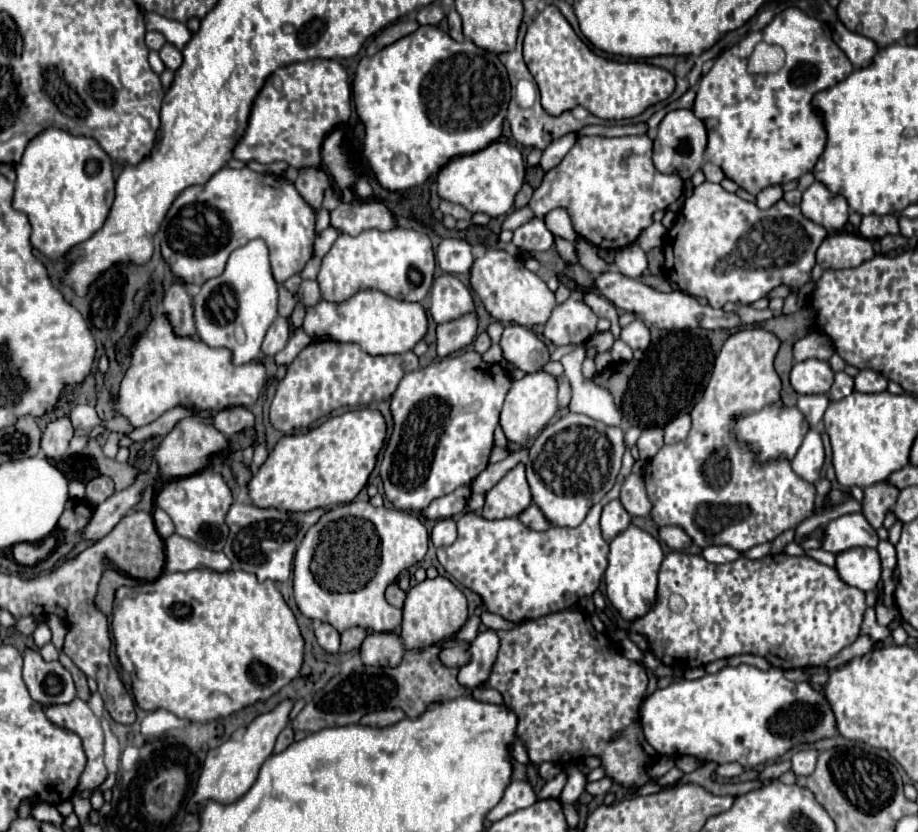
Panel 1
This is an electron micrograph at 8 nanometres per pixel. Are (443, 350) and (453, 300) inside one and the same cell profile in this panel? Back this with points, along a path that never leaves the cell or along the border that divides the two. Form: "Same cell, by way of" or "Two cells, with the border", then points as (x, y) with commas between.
Two cells, with the border (438, 324), (443, 324), (447, 321), (455, 320), (456, 318), (462, 316), (462, 314), (466, 314), (466, 312), (471, 312), (475, 310)

